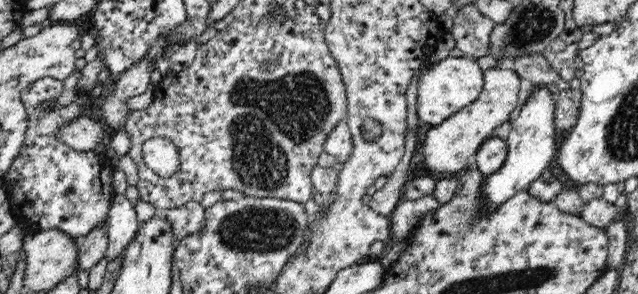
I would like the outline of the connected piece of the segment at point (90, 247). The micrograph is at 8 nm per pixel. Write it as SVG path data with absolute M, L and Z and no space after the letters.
M107 218L91 228L91 232L81 238L80 242L80 270L93 268L101 258L106 256L108 249L108 221Z

